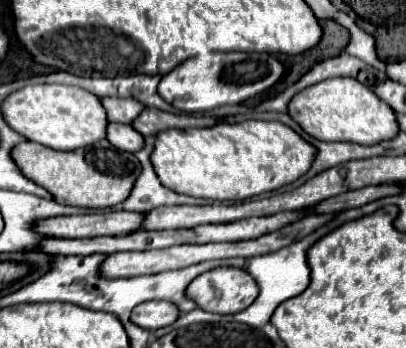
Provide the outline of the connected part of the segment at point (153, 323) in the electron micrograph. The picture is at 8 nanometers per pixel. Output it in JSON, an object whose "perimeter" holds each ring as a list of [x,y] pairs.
{"perimeter":[[[151,300],[151,302],[143,302],[135,306],[131,320],[143,326],[145,330],[157,330],[157,328],[171,326],[179,318],[179,314],[181,312],[175,304],[165,300]]]}

